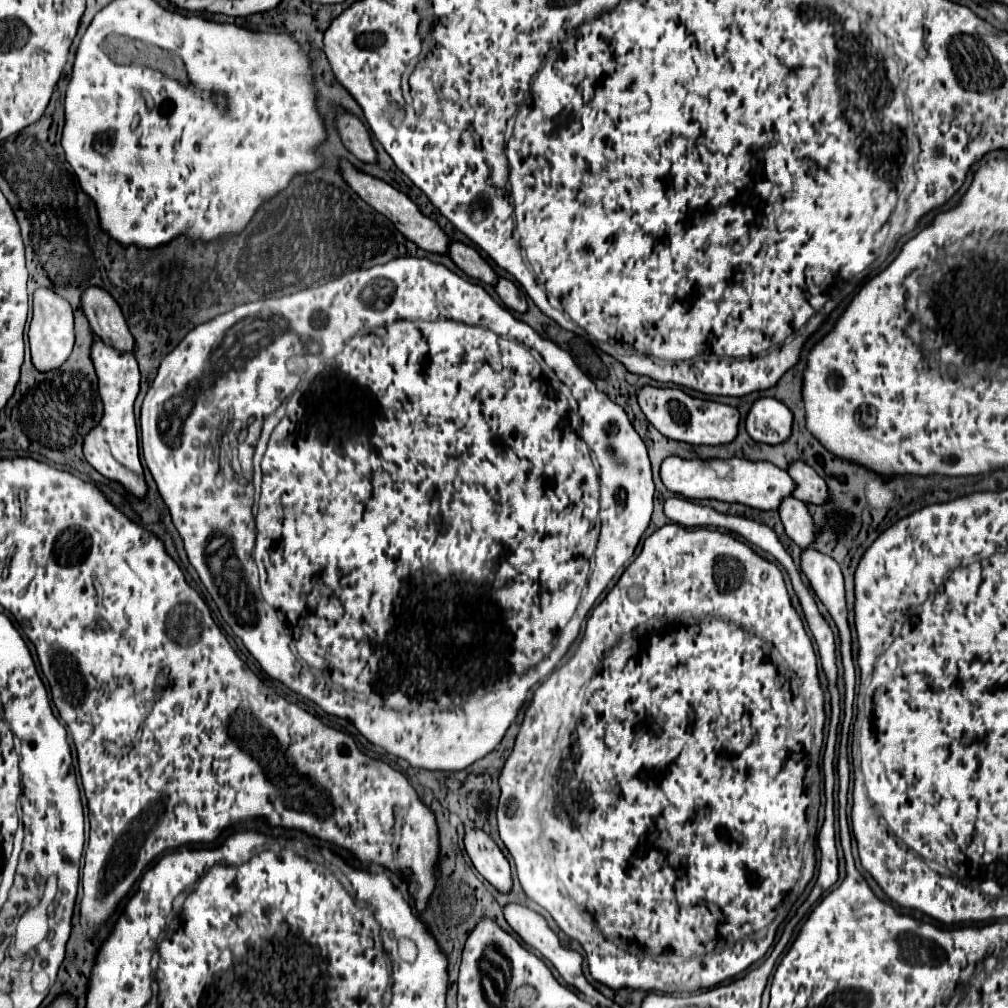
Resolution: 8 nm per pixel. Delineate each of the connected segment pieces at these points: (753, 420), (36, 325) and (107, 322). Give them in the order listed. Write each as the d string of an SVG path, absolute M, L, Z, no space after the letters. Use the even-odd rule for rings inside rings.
M758 398L746 416L746 430L756 442L784 442L790 436L790 428L792 414L776 398Z
M42 286L34 292L34 316L30 322L30 352L32 352L32 362L38 370L56 370L66 362L66 358L72 352L74 346L74 320L72 320L72 308L70 304L50 290L48 286Z
M86 288L82 292L82 310L90 322L90 328L118 352L132 352L134 338L126 326L122 310L114 298L98 288Z

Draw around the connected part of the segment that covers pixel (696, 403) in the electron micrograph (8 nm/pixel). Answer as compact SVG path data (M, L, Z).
M646 384L638 390L638 404L660 434L680 442L716 446L716 444L732 442L738 432L740 414L734 406L716 400L702 400L702 398L688 396L682 388L660 388L660 386Z

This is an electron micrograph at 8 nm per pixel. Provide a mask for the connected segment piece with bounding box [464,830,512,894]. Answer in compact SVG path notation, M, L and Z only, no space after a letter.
M466 830L464 836L466 852L470 854L476 870L502 894L512 892L512 872L506 856L496 846L496 842L480 832L480 830Z

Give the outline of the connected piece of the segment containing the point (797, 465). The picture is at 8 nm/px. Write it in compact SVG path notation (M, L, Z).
M792 462L786 470L790 478L794 480L794 498L802 502L812 502L812 504L822 504L828 496L828 488L824 478L816 474L812 466L806 462Z

